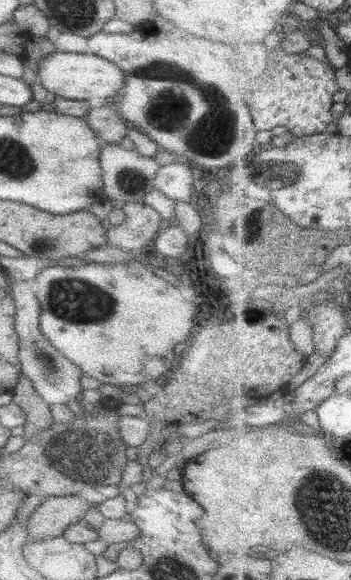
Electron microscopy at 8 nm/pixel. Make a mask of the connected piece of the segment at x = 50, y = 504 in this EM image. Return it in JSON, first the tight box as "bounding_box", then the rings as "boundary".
{"bounding_box":[26,494,97,541],"boundary":[[[79,494],[48,496],[26,521],[28,539],[40,541],[62,536],[70,524],[83,523],[87,511],[97,505],[81,498]]]}

